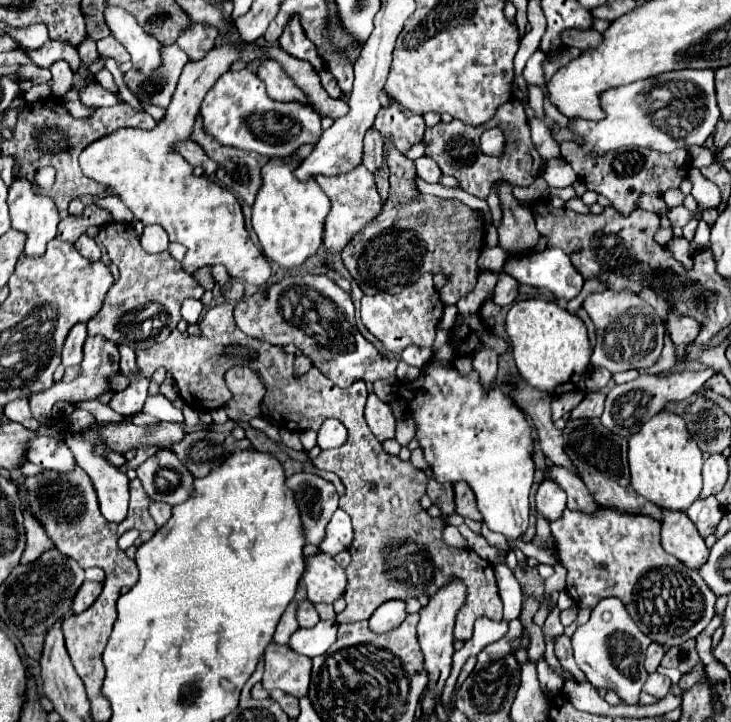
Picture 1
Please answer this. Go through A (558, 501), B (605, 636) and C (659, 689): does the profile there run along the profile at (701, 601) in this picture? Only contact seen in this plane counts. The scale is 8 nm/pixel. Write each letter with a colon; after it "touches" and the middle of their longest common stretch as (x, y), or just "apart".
A: touches (558, 516)
B: touches (628, 613)
C: apart

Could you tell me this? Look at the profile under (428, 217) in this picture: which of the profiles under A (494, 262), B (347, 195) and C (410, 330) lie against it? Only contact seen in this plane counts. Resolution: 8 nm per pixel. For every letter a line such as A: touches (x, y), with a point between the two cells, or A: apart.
A: touches (477, 261)
B: touches (362, 228)
C: touches (403, 289)

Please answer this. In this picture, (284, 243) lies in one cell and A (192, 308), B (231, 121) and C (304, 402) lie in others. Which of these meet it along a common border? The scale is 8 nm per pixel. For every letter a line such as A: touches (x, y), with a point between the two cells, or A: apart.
A: apart
B: touches (280, 157)
C: apart

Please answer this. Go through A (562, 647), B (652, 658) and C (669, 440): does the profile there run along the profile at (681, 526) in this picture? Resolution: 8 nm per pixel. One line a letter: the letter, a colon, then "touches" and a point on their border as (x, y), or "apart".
A: apart
B: apart
C: touches (674, 510)

